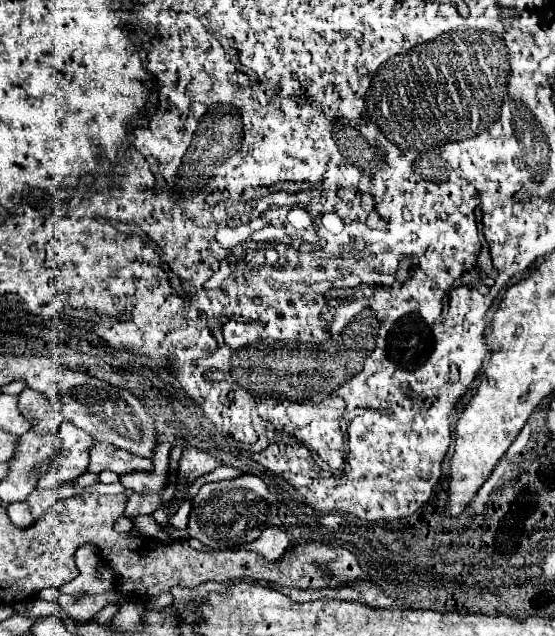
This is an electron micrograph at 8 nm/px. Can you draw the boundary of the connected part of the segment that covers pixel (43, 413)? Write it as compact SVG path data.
M24 389L18 395L18 409L32 423L34 431L58 433L58 425L62 423L58 405L50 405L50 401L46 401L40 393L34 393L32 389Z

